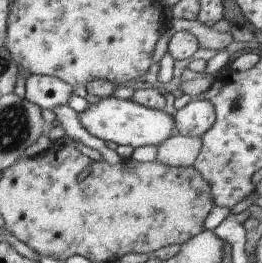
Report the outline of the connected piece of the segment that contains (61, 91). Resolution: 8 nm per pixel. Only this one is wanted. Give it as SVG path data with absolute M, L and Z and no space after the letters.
M30 75L25 84L27 100L37 104L41 109L52 111L58 106L69 104L69 98L75 91L73 86L62 82L59 78Z

